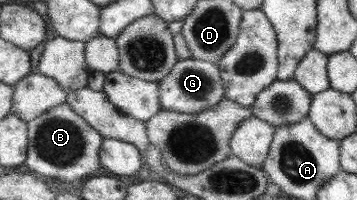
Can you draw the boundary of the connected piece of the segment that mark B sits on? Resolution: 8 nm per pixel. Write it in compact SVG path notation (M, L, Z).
M68 103L49 110L41 117L28 123L28 135L30 136L30 148L26 166L33 174L61 182L75 182L85 176L93 176L97 170L101 170L101 150L104 137L87 123L77 111Z

